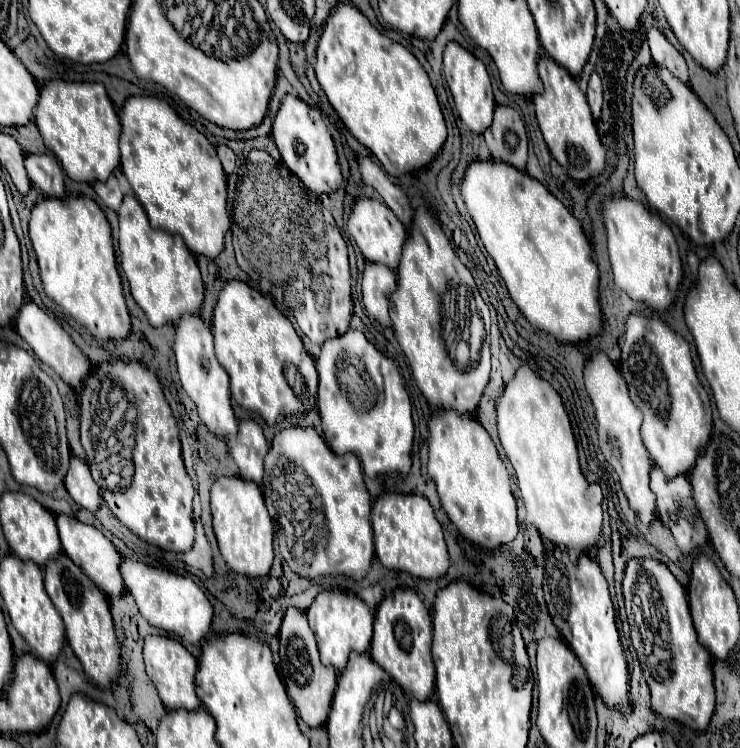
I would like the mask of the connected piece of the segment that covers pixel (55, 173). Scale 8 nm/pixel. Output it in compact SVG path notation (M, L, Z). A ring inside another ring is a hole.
M29 154L25 158L25 168L35 188L39 188L45 196L61 198L65 194L63 172L53 156L35 156Z

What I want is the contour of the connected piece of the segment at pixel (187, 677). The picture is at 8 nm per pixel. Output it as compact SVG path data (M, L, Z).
M149 636L145 638L143 646L143 658L147 666L147 674L151 682L155 684L159 698L163 700L167 710L183 708L183 710L195 710L199 708L199 698L195 694L195 672L197 672L197 660L183 648L181 642L167 638L167 636Z

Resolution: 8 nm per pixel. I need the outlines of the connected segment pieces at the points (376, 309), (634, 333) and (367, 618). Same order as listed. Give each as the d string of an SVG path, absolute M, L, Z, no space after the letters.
M367 262L361 278L361 302L371 318L381 326L391 326L389 320L389 300L395 292L395 272L383 264Z
M631 314L627 318L623 354L619 364L633 404L643 412L641 436L655 466L669 478L687 474L695 466L695 456L711 438L711 402L701 386L689 344L663 320Z
M321 590L305 614L315 634L323 664L331 664L337 672L341 672L347 666L351 652L365 654L369 650L373 636L373 614L369 612L367 604L357 596L339 590Z

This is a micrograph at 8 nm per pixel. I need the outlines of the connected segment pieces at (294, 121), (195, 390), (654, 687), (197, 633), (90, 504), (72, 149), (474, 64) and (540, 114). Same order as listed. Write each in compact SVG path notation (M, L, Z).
M285 96L273 120L271 136L285 166L303 180L307 190L315 194L331 194L341 186L341 166L337 160L335 142L317 108L311 108L297 96Z
M197 314L183 316L177 324L177 336L175 336L173 350L175 350L175 358L177 358L181 386L189 394L189 398L195 402L199 422L203 426L207 426L207 430L213 436L219 436L219 438L235 436L237 434L237 418L235 418L233 408L231 408L229 376L215 358L211 328Z
M643 560L641 566L645 568L645 572L649 576L655 578L657 582L657 590L661 594L663 606L667 608L667 624L669 624L669 636L671 636L671 652L673 652L673 660L671 660L671 678L667 678L665 682L653 682L649 680L649 688L651 688L651 708L665 716L671 718L691 730L703 732L709 726L709 720L713 716L713 708L715 708L715 688L713 688L713 660L711 654L707 650L701 648L697 636L695 636L695 628L691 622L691 614L689 614L689 604L685 598L685 590L683 586L675 580L675 576L669 572L669 568L657 560Z
M123 558L123 562L121 562L121 574L125 580L127 592L135 598L139 612L143 614L143 618L149 624L153 624L169 634L177 634L191 644L201 644L207 640L207 636L211 632L213 606L207 600L207 596L203 594L203 590L191 578L177 576L167 570L151 568L143 562L127 560L127 558Z
M71 456L71 466L65 478L65 488L69 496L75 500L75 504L79 504L85 510L97 512L97 508L101 506L101 500L103 500L101 490L97 482L91 478L89 466L75 456Z
M51 80L41 90L35 108L35 122L45 146L57 156L67 176L75 182L103 182L119 166L119 116L99 82L65 82Z
M447 42L445 52L443 52L443 76L447 80L447 86L451 90L457 114L461 122L475 134L483 134L493 120L493 110L495 110L495 100L493 100L493 90L491 90L491 80L487 74L487 68L481 60L477 60L471 52L461 48L457 42Z
M549 56L539 58L539 76L543 82L543 94L533 98L537 124L543 140L551 150L551 156L565 168L575 182L587 182L597 176L605 164L605 146L599 140L589 104L573 76L559 64L553 64Z

